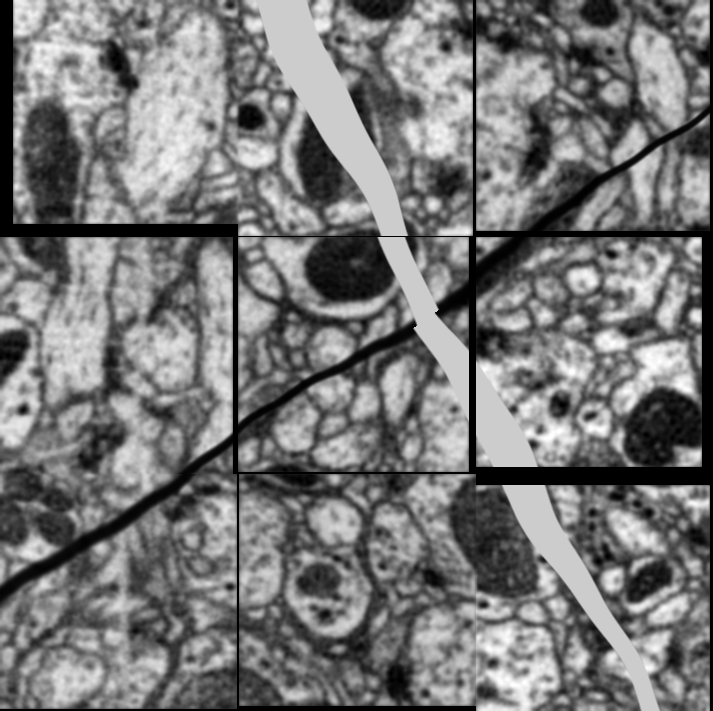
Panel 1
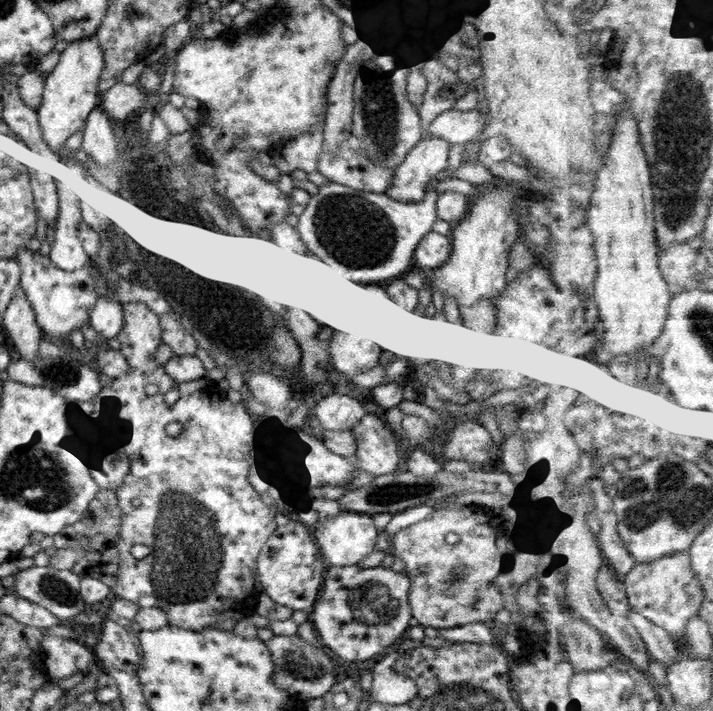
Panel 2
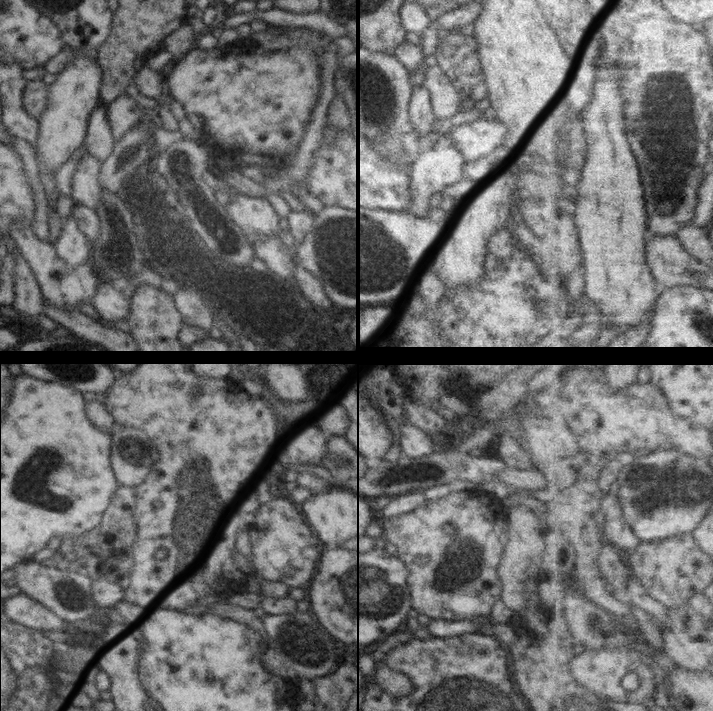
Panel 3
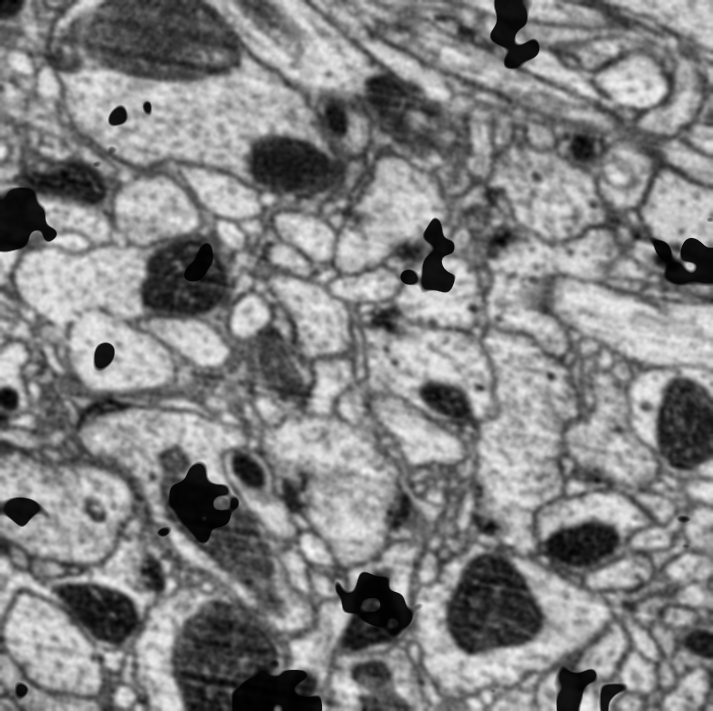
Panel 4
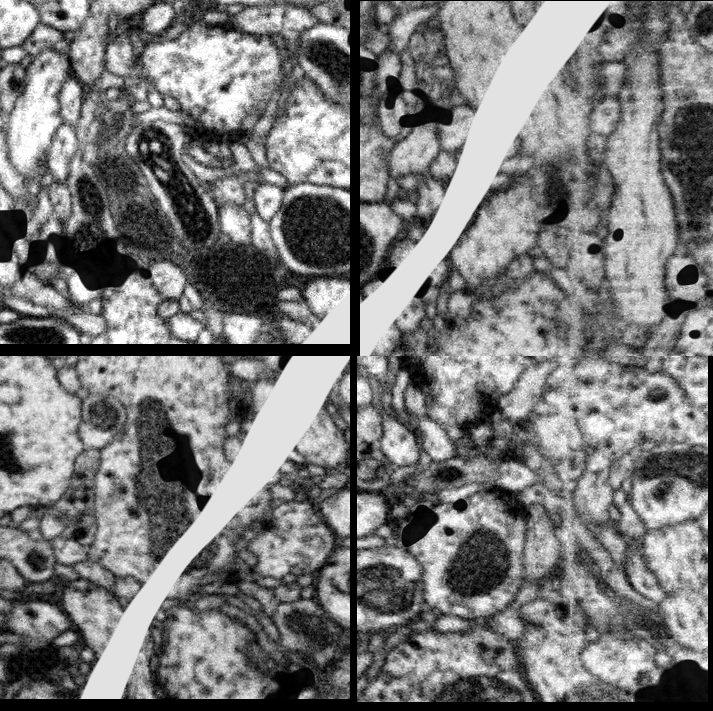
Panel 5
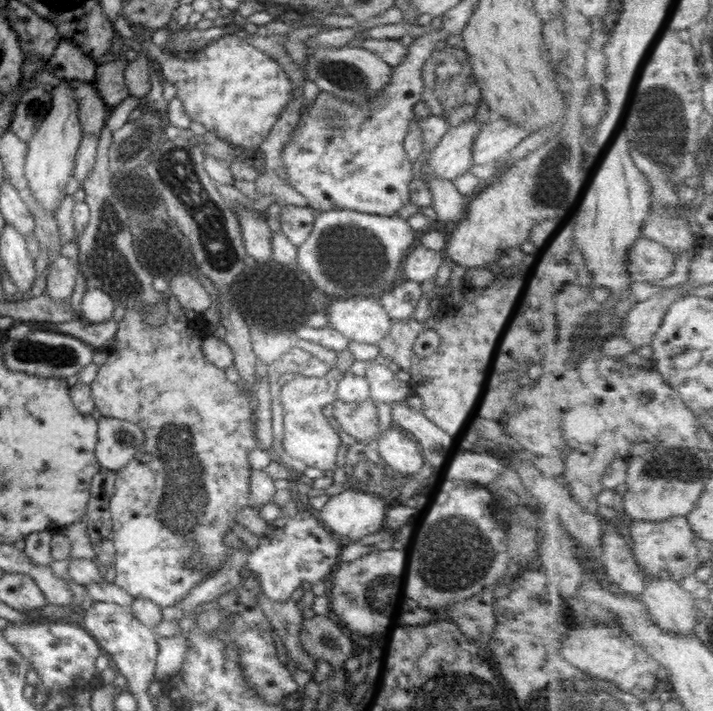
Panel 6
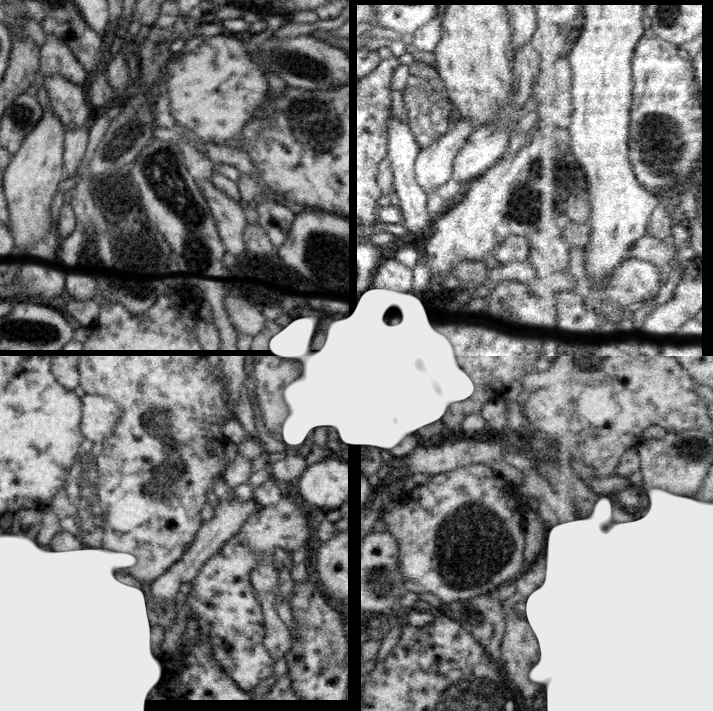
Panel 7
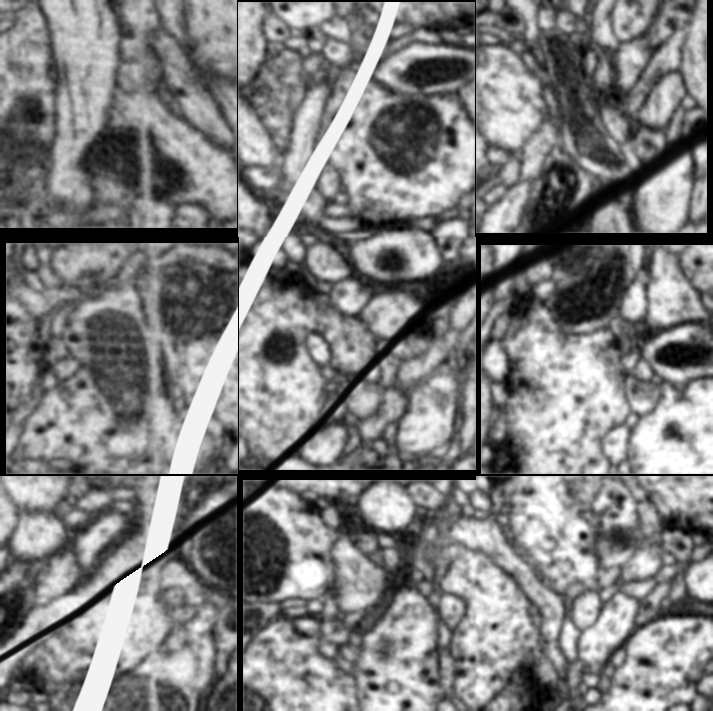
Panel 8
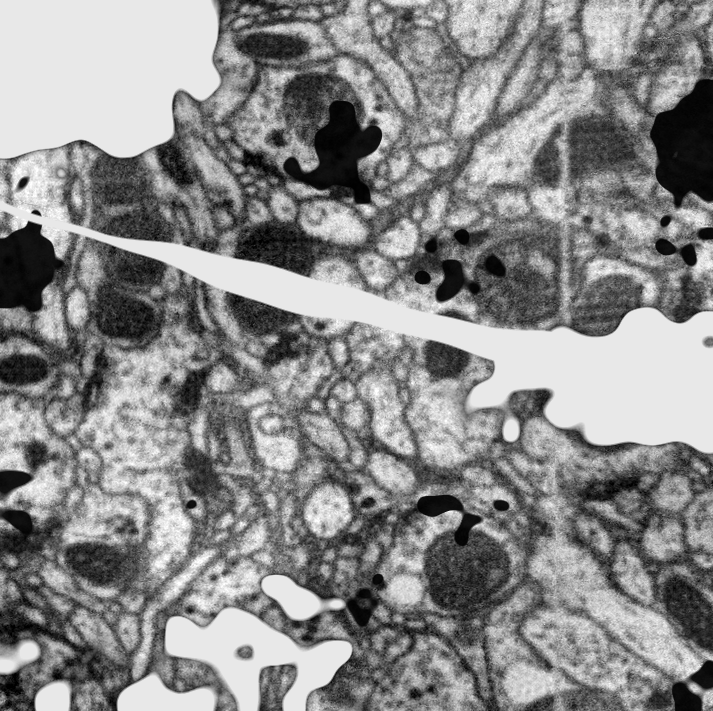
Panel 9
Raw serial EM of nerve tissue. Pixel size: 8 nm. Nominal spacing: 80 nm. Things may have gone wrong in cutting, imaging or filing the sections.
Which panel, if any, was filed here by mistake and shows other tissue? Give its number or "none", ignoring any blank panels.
4

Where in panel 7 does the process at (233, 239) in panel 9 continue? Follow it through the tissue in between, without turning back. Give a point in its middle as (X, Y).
(248, 321)

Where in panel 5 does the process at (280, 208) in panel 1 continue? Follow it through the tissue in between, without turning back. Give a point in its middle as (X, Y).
(413, 155)

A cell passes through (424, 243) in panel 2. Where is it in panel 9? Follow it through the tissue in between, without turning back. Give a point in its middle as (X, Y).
(399, 241)

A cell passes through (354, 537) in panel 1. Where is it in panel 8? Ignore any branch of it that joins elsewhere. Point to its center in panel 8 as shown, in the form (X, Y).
(387, 504)

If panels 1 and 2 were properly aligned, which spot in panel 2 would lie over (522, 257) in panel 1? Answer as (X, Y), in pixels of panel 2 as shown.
(170, 301)

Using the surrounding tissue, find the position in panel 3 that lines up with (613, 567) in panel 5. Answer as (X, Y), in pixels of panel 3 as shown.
(601, 572)

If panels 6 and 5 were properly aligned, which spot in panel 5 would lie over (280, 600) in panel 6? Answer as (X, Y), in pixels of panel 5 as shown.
(267, 586)

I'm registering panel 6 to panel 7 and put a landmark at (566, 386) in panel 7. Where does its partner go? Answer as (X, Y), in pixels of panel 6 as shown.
(549, 405)

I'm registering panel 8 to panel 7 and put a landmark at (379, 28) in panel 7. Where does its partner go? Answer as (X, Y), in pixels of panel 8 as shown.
(321, 20)

